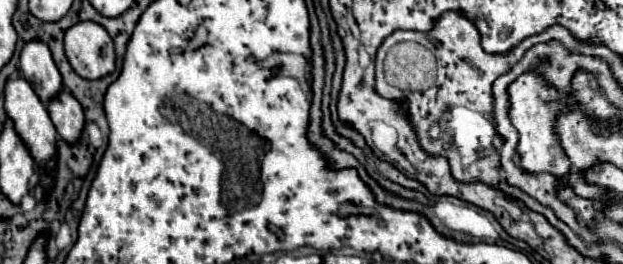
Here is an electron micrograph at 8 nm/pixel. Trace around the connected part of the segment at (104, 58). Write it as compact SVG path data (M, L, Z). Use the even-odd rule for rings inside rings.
M80 21L64 33L64 49L72 69L84 79L100 79L114 71L114 43L92 21Z

